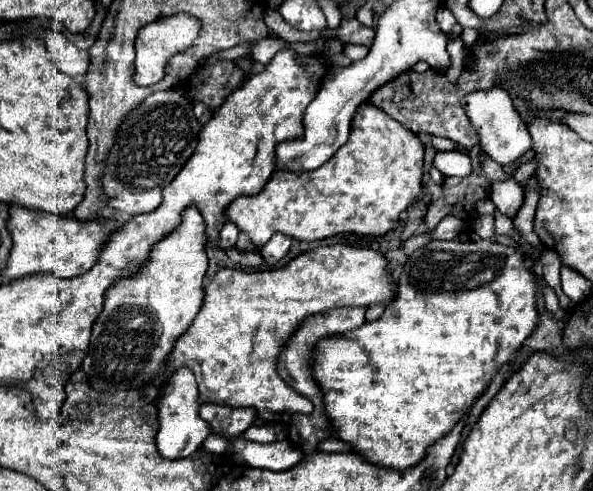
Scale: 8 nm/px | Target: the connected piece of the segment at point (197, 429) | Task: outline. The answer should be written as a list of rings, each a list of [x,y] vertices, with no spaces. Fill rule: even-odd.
[[[179,369],[167,385],[163,385],[155,407],[159,409],[159,433],[157,433],[157,453],[165,459],[183,459],[193,455],[201,443],[211,435],[211,429],[199,417],[199,391],[195,375],[189,369]]]

